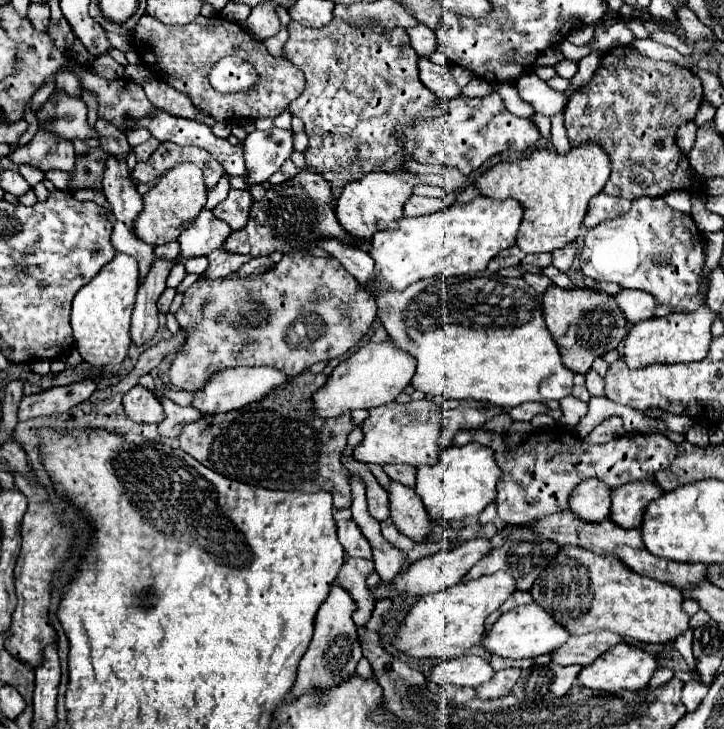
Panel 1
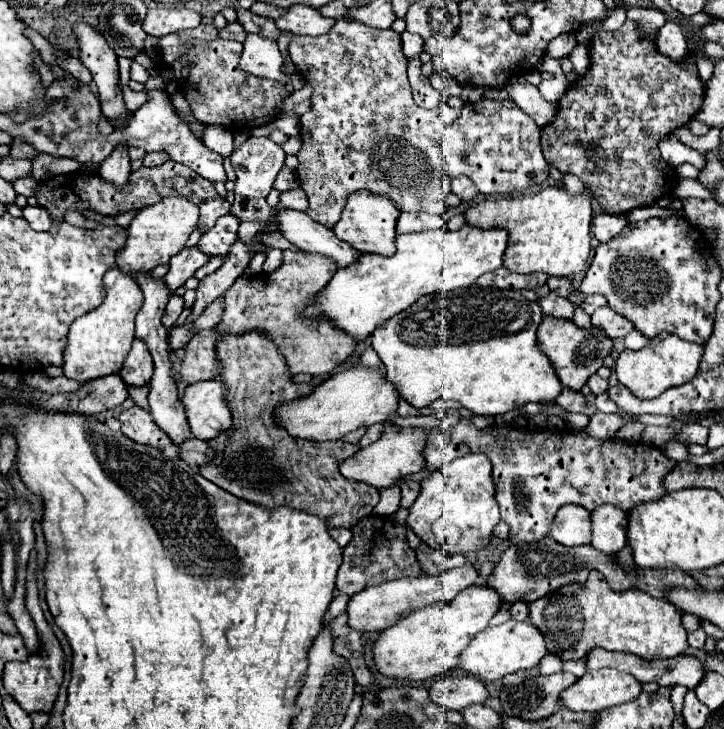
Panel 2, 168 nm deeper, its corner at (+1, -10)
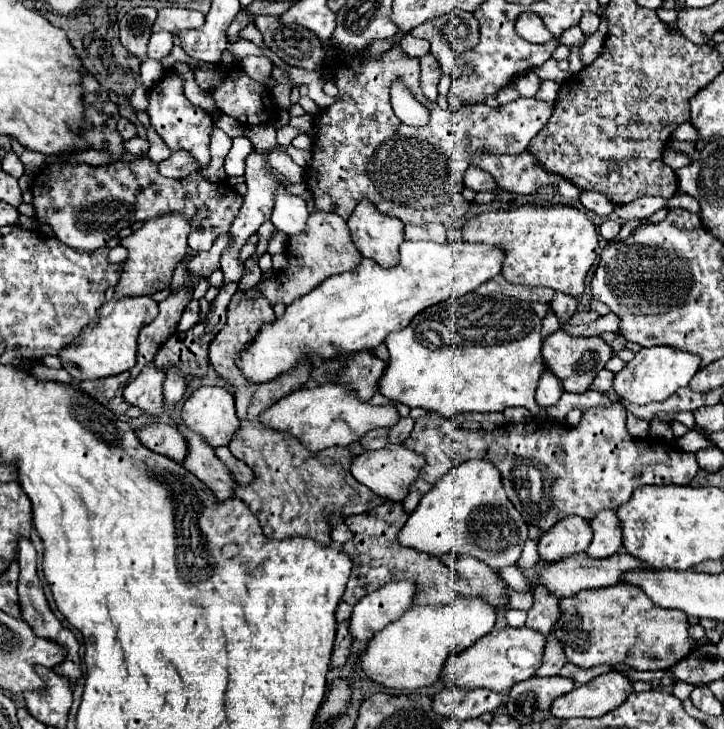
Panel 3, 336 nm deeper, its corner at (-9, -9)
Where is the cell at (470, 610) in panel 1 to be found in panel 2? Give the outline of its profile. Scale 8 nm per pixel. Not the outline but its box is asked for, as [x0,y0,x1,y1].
[374,584,502,680]

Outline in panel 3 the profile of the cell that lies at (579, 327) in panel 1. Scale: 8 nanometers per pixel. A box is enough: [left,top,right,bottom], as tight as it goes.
[542,331,612,393]

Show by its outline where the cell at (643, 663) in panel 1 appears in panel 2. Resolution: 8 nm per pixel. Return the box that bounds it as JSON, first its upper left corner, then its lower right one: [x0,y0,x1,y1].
[560,668,642,712]

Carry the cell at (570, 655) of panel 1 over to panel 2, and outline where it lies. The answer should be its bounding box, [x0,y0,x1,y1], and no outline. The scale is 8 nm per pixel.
[584,648,704,688]

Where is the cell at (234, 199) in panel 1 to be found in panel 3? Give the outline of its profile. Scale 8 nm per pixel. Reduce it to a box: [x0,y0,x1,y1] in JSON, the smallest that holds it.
[188,235,230,277]

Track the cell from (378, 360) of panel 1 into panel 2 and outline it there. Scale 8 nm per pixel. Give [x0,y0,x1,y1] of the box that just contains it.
[276,366,400,442]

